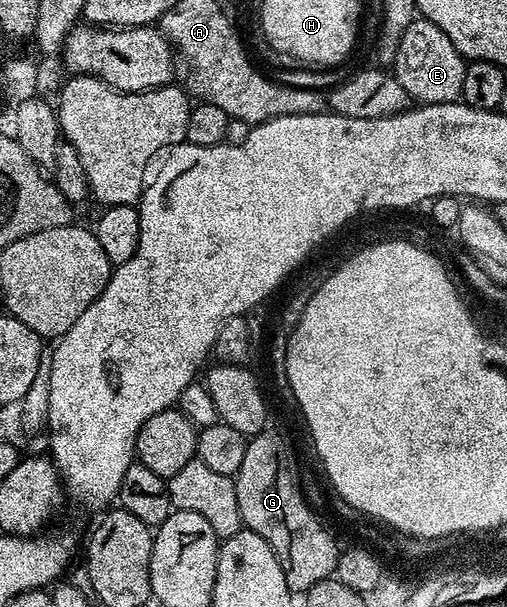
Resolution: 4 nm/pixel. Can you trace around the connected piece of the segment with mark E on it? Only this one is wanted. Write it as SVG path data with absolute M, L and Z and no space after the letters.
M417 18L406 26L402 34L394 61L394 75L413 101L420 104L455 104L462 97L465 63L460 52L454 50L454 42L450 42L450 38L446 38L434 22Z

